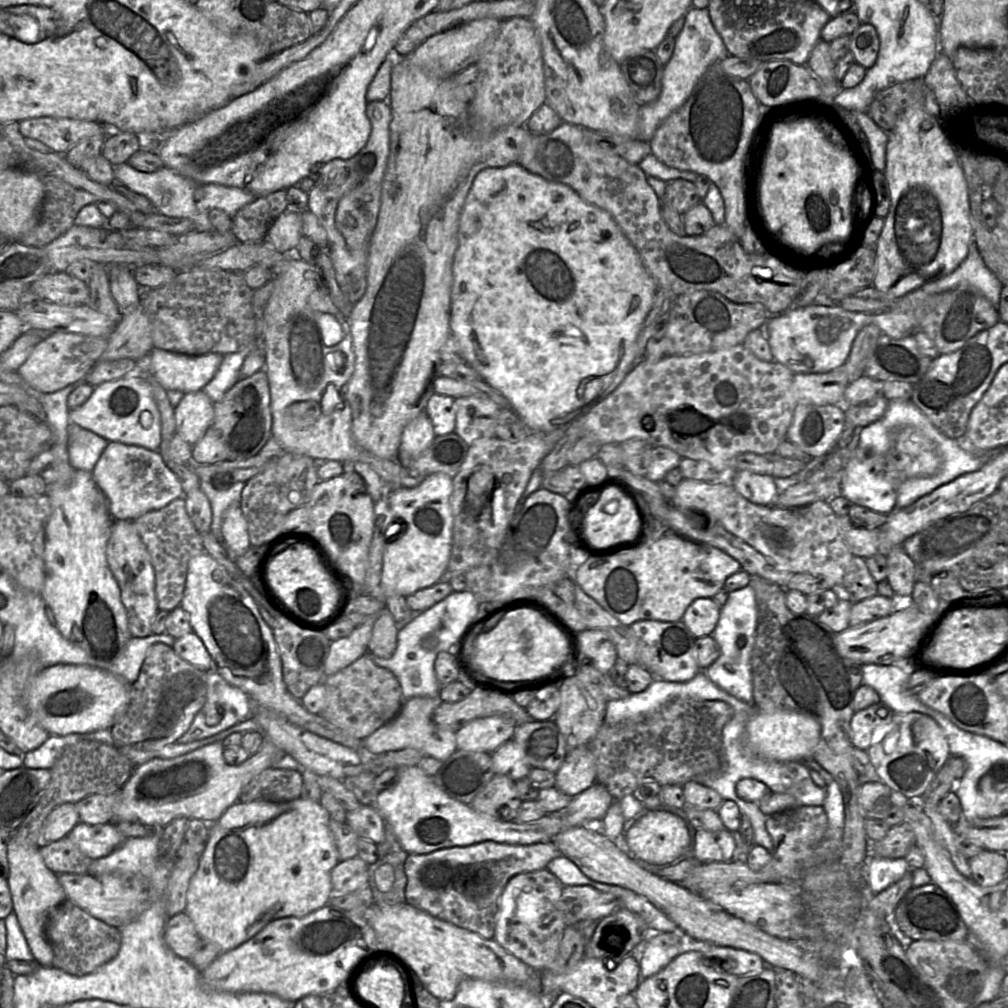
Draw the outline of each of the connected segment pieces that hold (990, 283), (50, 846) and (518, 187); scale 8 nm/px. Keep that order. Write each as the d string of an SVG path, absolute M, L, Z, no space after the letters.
M974 242L970 245L965 260L952 273L926 282L921 286L921 290L925 293L934 293L958 285L972 285L977 288L997 310L1003 283L985 265Z
M68 835L54 842L41 844L39 853L44 865L57 875L88 874L93 860L84 855Z
M518 163L511 164L506 167L488 168L481 171L474 179L460 214L458 247L454 254L452 271L453 287L451 292L451 336L461 351L465 362L474 368L488 385L499 391L507 398L511 409L513 409L513 411L521 418L521 420L533 433L550 433L558 428L566 428L567 426L571 425L572 421L587 413L593 406L612 393L639 360L637 338L644 325L647 315L652 309L655 294L658 290L658 285L653 277L647 272L642 264L638 252L625 237L622 230L619 228L610 213L586 202L576 191L565 184L547 181L544 178L527 171Z

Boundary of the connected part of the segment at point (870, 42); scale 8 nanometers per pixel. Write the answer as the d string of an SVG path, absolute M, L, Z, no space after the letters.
M861 23L851 35L850 51L858 64L871 68L878 58L880 41L872 24Z

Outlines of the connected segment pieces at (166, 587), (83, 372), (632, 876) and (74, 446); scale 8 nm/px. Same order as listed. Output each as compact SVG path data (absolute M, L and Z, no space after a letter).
M184 496L159 510L153 510L135 518L133 524L151 557L155 571L158 609L172 611L179 607L182 601L189 560L200 553L206 553L202 534L197 531L186 511Z
M51 333L32 350L16 371L34 390L53 393L84 378L107 348L107 338L73 333Z
M589 825L575 826L555 835L551 842L556 845L561 855L571 860L585 876L596 882L627 889L635 885L635 882L640 882L641 866L601 830Z
M76 424L68 426L68 451L76 470L92 472L109 441Z

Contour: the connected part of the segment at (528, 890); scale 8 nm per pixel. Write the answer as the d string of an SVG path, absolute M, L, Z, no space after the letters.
M541 869L512 877L499 898L494 940L539 973L553 971L563 939L566 926L560 901L563 887L556 876Z

